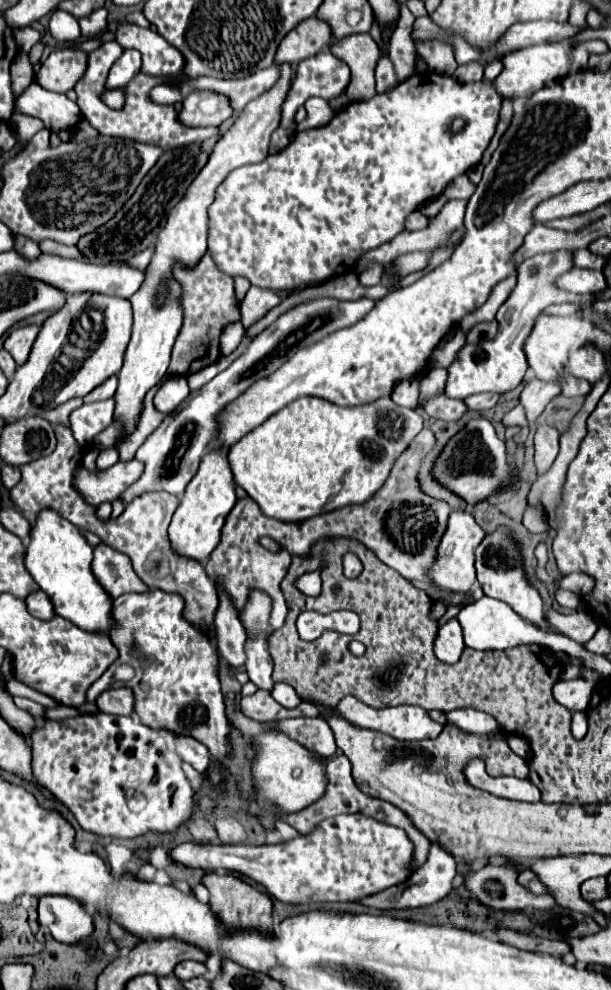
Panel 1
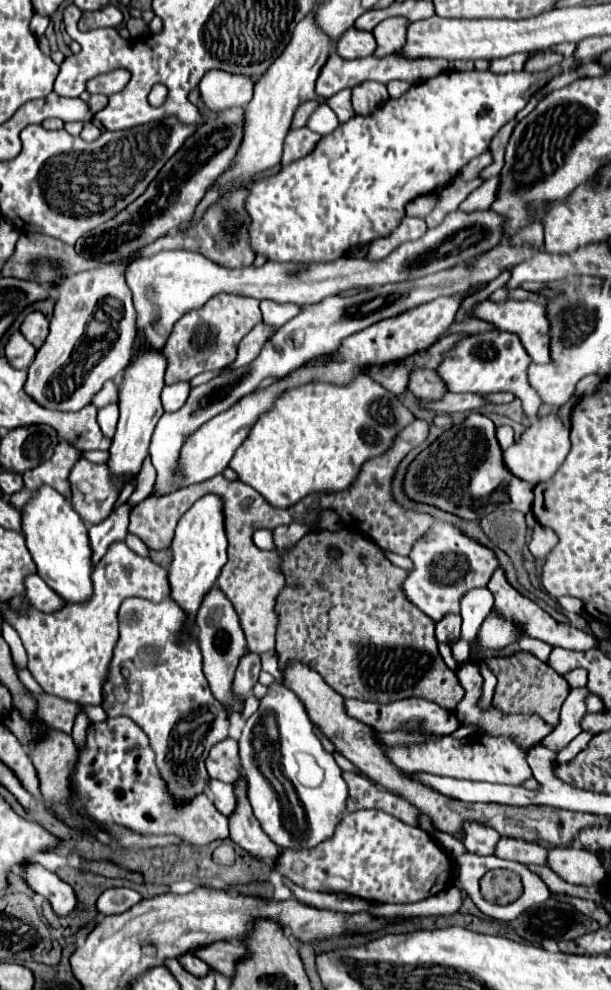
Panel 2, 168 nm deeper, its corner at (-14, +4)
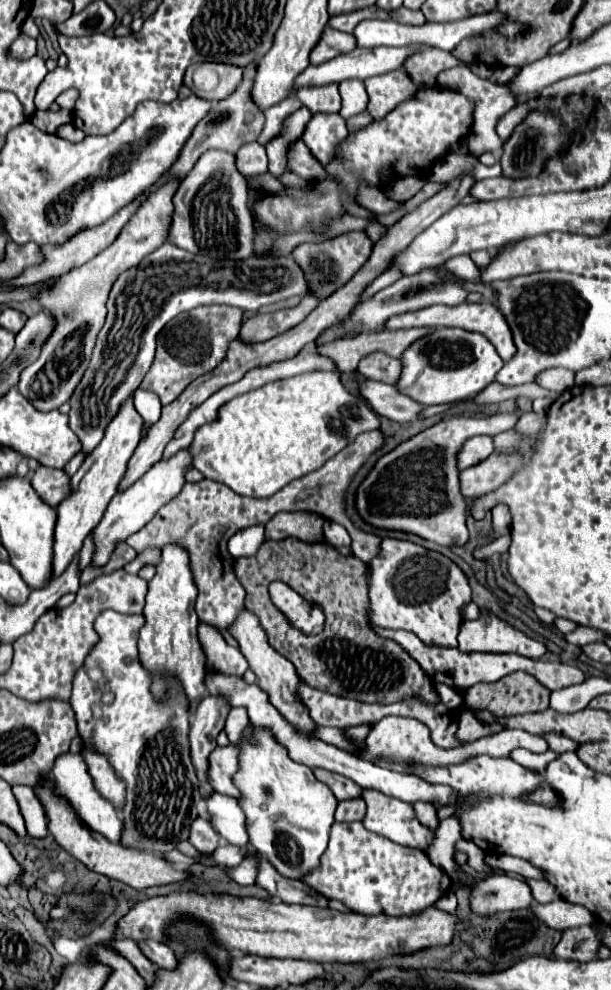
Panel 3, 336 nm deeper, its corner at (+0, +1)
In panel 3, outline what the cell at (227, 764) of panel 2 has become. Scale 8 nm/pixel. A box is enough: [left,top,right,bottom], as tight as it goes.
[208,745,238,797]

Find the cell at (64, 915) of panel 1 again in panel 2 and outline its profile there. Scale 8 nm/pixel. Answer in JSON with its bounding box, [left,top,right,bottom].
[24,862,76,916]

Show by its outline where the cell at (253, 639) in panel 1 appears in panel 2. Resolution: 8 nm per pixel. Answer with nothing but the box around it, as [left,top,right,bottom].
[240,682,348,850]

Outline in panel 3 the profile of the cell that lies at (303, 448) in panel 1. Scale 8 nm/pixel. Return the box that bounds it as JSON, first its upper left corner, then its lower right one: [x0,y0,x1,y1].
[194,373,380,499]

